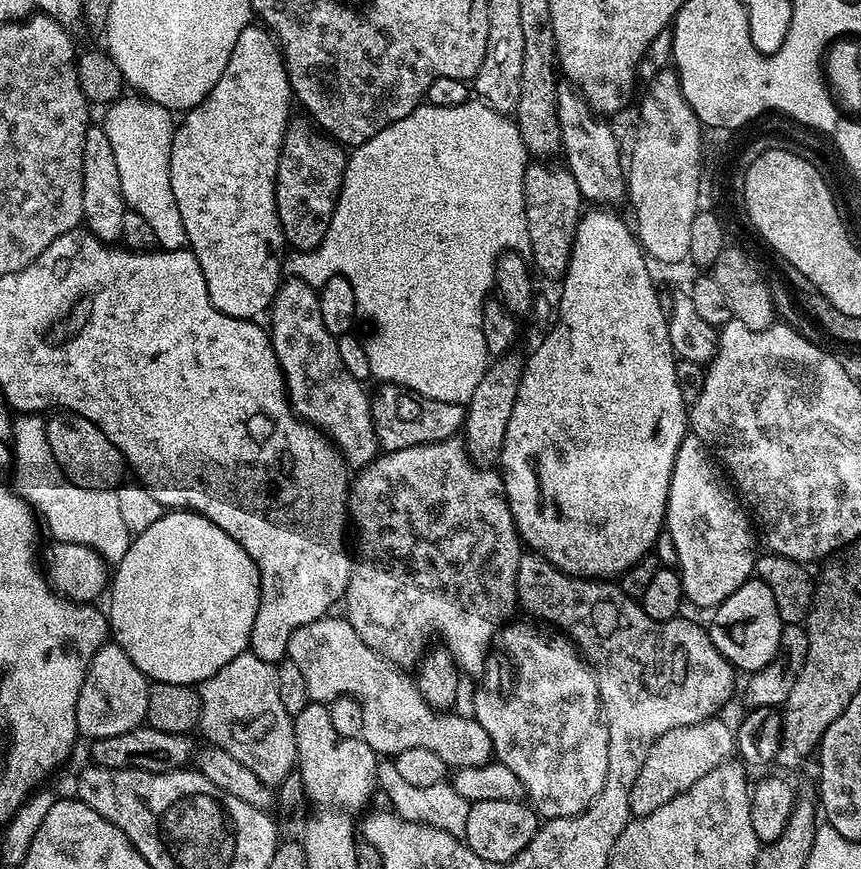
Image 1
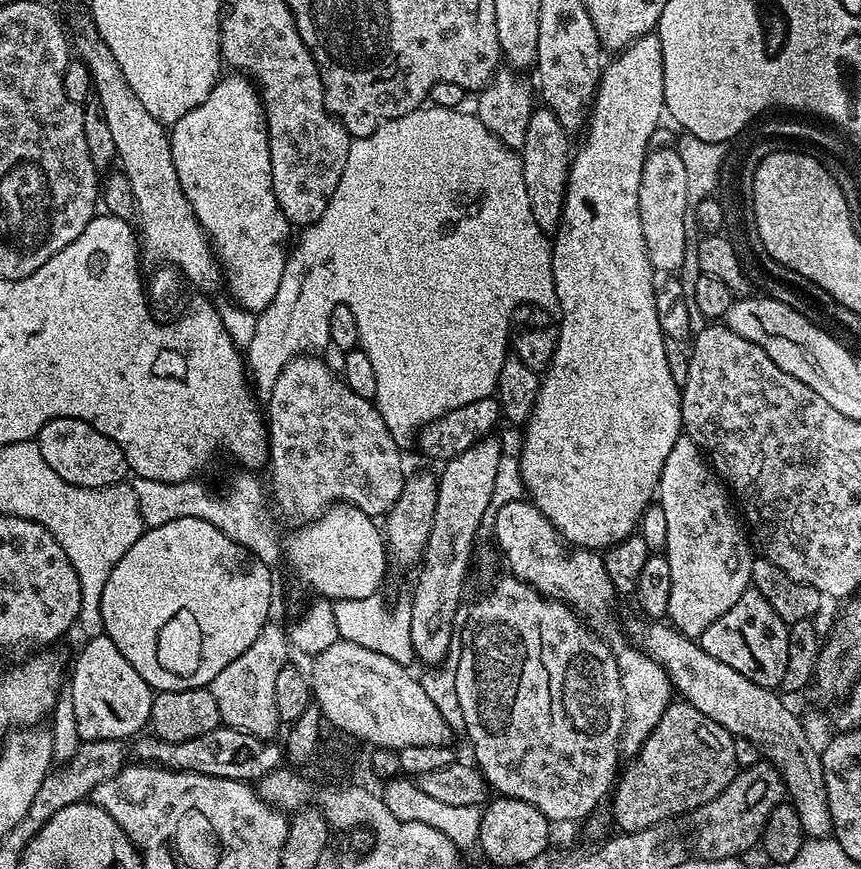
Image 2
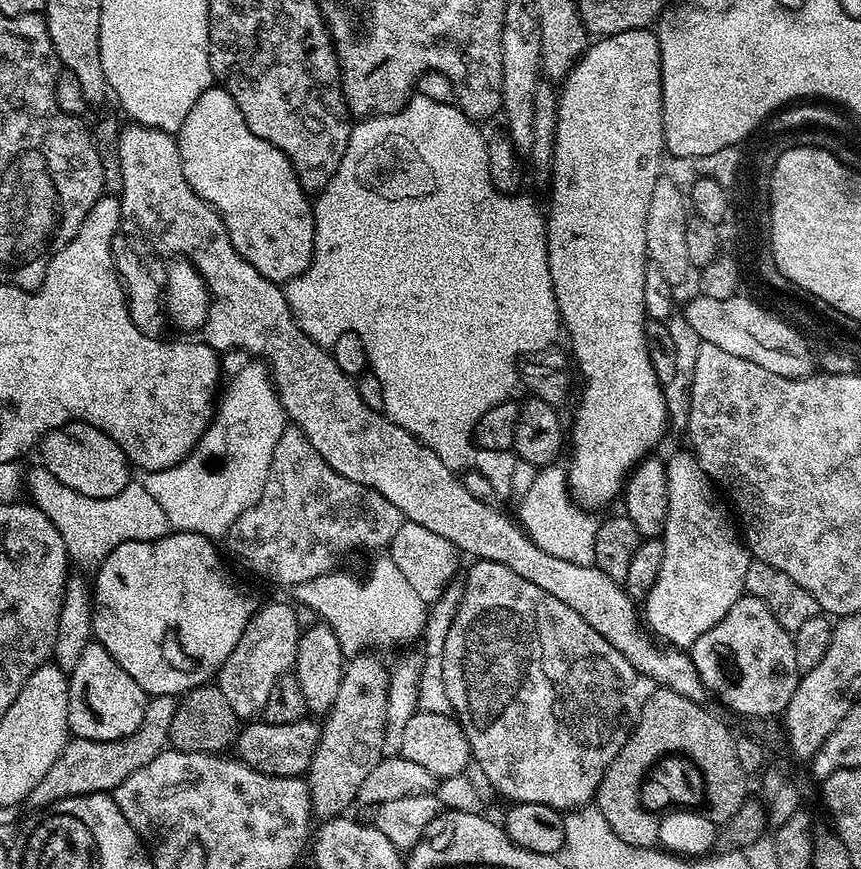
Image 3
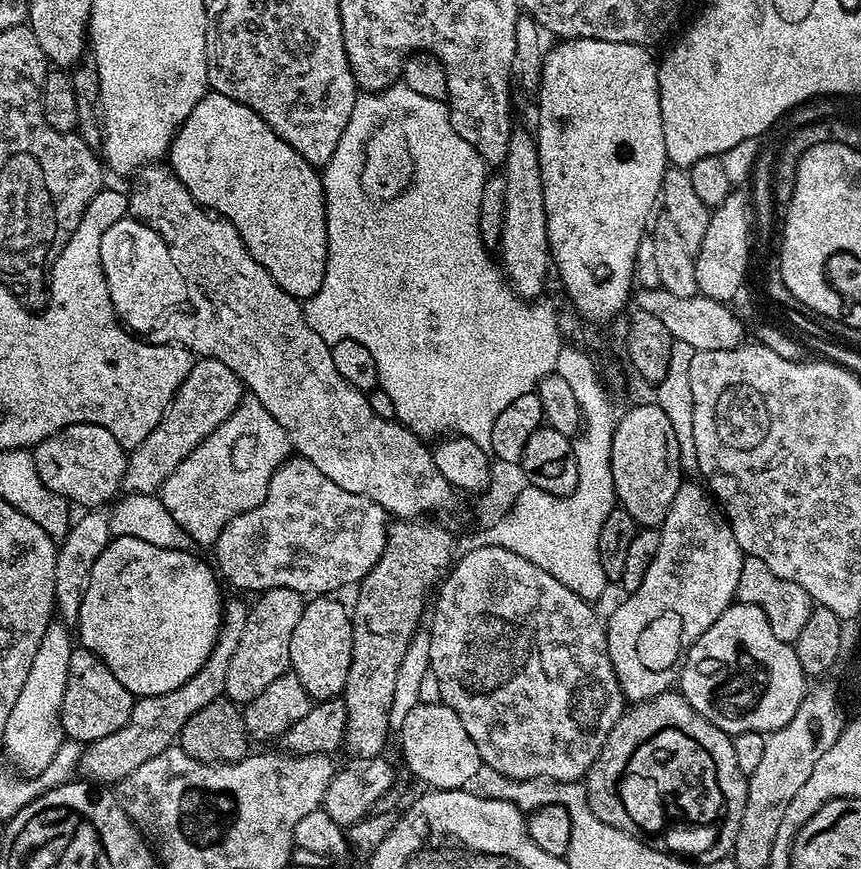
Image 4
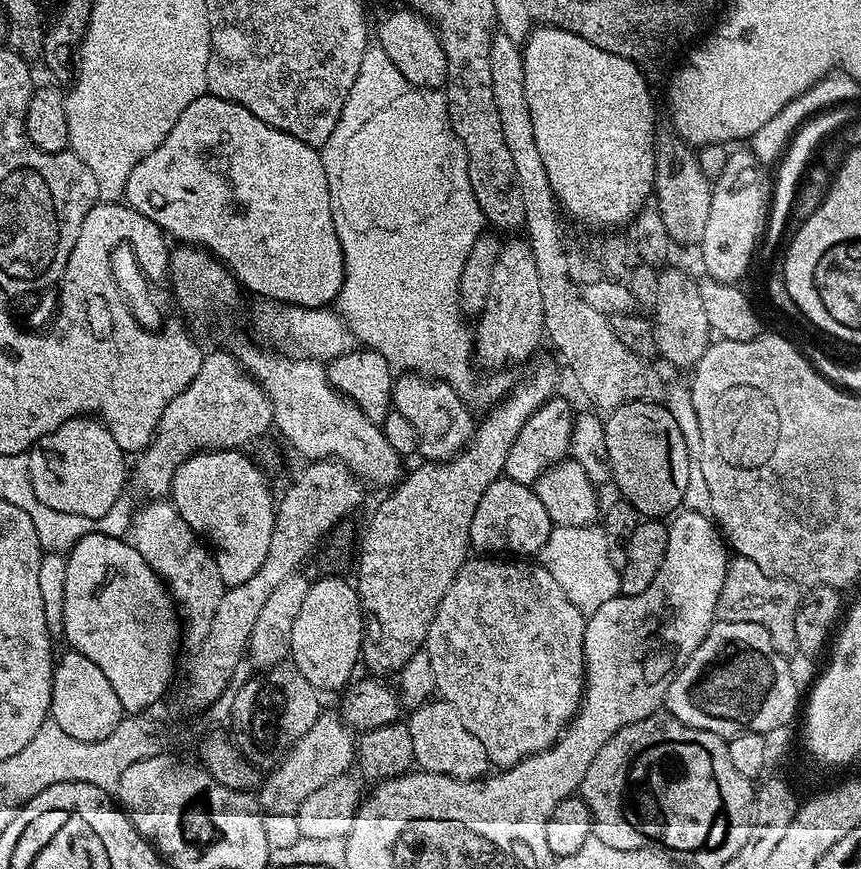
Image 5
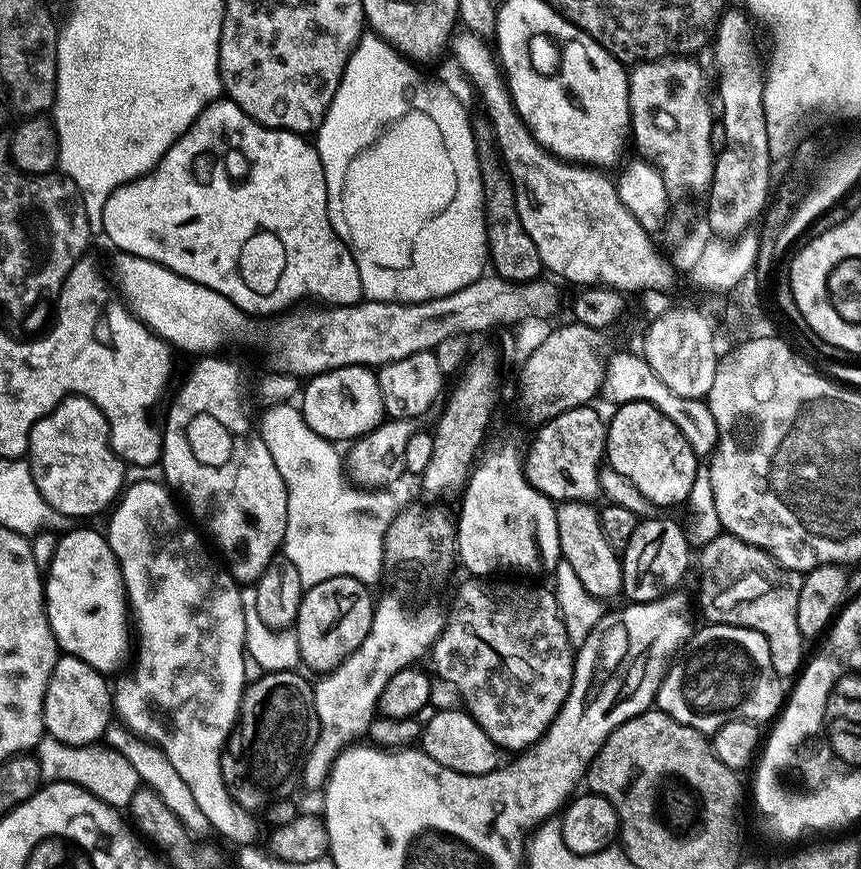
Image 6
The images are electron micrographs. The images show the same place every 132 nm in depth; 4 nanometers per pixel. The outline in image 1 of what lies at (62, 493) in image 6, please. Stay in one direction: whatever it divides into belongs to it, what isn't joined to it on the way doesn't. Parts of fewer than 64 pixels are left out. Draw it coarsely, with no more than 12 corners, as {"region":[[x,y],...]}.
{"region":[[67,410],[46,438],[70,482],[115,489],[124,455],[90,418]]}

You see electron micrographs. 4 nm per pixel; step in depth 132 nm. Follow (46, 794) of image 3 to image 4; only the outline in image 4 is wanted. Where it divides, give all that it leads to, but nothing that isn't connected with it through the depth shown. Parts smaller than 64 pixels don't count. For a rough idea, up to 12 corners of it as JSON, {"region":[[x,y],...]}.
{"region":[[229,599],[202,670],[139,697],[125,728],[81,751],[79,775],[112,786],[179,741],[190,714],[221,699],[246,630]]}

